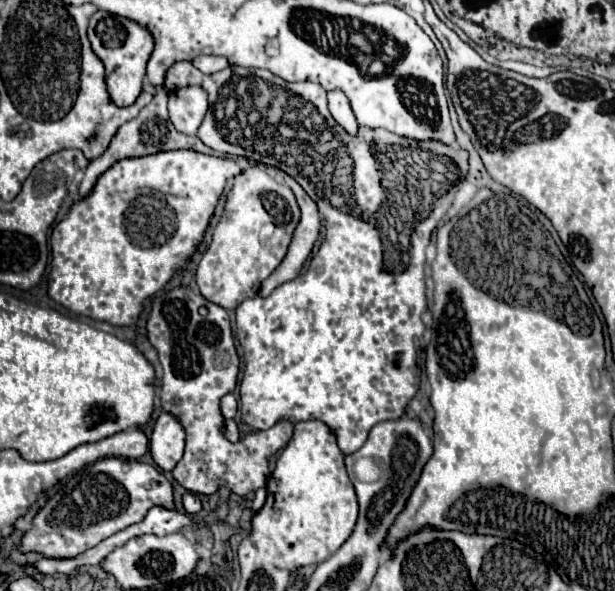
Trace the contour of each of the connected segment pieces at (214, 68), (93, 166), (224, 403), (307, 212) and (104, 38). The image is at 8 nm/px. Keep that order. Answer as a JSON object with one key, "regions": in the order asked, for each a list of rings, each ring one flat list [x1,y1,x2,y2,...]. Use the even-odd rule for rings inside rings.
{"regions":[[[199,56,192,63,203,74,215,74,215,72,219,72,219,70,223,70,223,68,229,66,229,62,223,56]],[[159,88,153,96,153,102,149,106,145,106,137,118,125,122,117,134,113,136,109,148,95,160,89,162,87,170,85,170,85,178,79,186,79,196,87,196,97,180,97,176,101,172,105,172,111,164,115,164,117,160,121,158,129,158,129,156,145,156,145,154,153,154,153,152,161,152,161,150,177,150,177,148,189,148,189,150,195,150,195,152,201,152,201,154,211,154,211,156,217,156,215,150,211,150,209,146,205,146,197,136,187,136,187,134,181,134,175,130,175,126,171,126,171,120,169,120,169,112,167,112,167,90,165,88]],[[233,394,223,396,223,400,221,400,221,412,223,412,225,418,235,418,235,414,237,414,237,400,235,400]],[[283,174,283,180,295,192,297,204,301,208,301,220,299,220,299,224,293,232,293,240,289,244,287,256,275,268,275,272,261,284,261,290,259,290,261,296,269,296,283,282,289,282,289,280,297,278,303,262,307,260,307,256,313,250,313,244,315,244,315,240,319,236,319,228,321,228,321,218,319,218,319,212,317,212,317,204,305,194,305,190,291,176]],[[95,12,89,22,89,42,95,52,95,56,103,62,105,66,105,78,107,78,107,92,111,102,115,106,131,106,137,96,141,94,141,84,145,76,145,64,149,60,149,54,153,50,153,38,143,26,121,18,113,16,109,12]]]}

